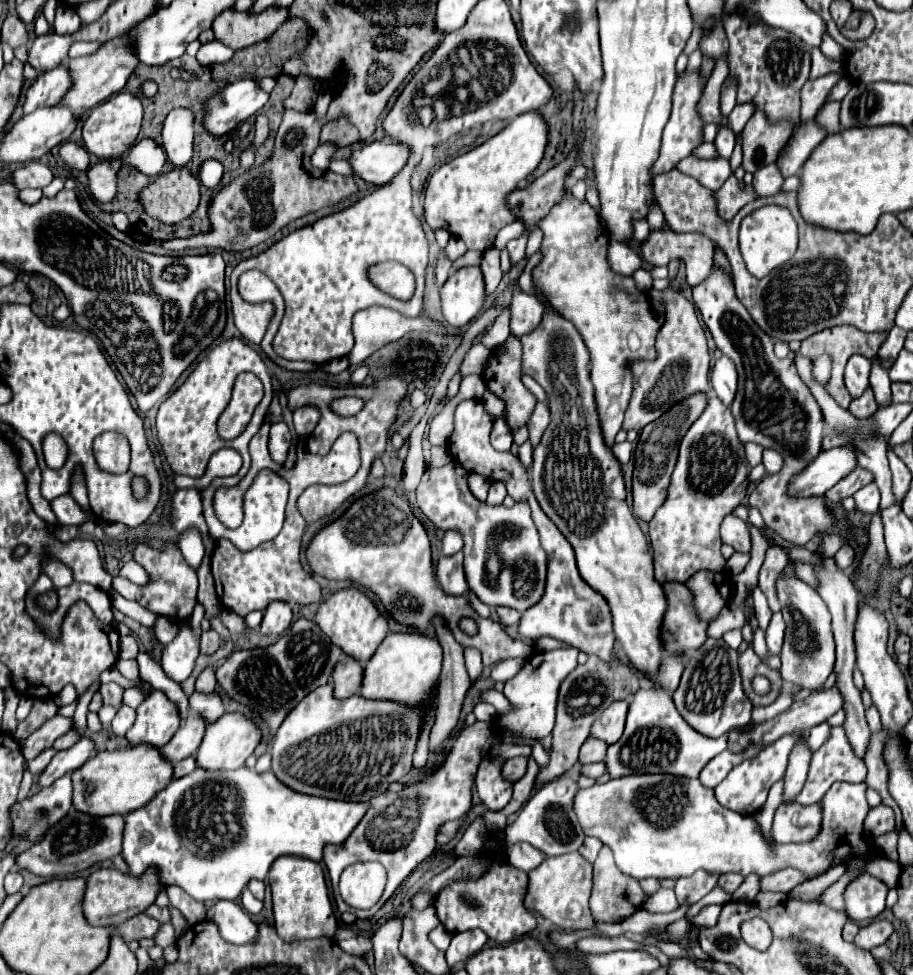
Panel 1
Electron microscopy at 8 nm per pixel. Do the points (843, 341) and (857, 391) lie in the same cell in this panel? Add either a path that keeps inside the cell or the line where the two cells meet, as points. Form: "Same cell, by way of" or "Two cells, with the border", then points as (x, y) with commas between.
Two cells, with the border (853, 399), (849, 395), (843, 379), (843, 373), (849, 357), (852, 357), (854, 354), (861, 354), (871, 359)

